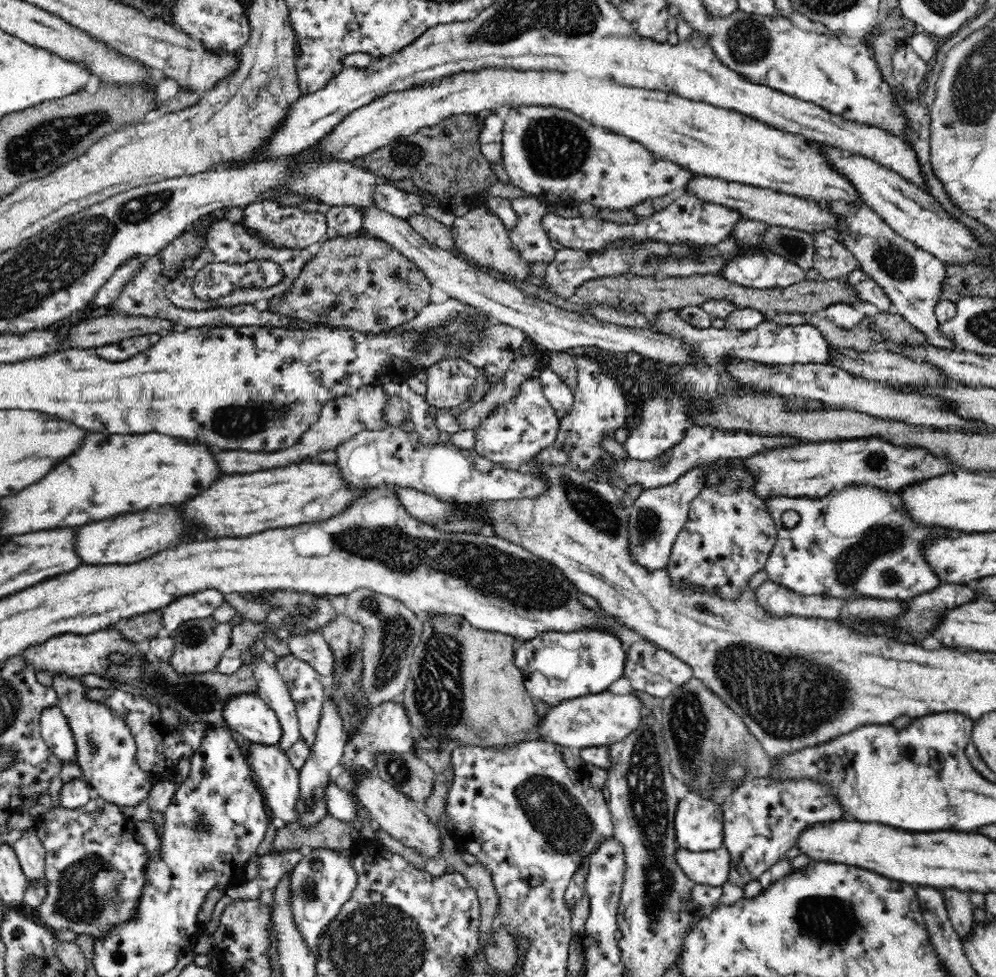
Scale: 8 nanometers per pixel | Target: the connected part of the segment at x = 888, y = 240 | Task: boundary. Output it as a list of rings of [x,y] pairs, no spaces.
[[[866,204],[842,209],[833,205],[828,206],[828,210],[837,211],[836,216],[842,217],[843,225],[847,226],[847,230],[842,235],[835,236],[836,240],[840,240],[840,243],[851,249],[856,262],[860,263],[860,269],[872,276],[887,293],[888,299],[891,300],[888,312],[901,315],[906,323],[925,336],[929,345],[948,351],[958,350],[955,341],[940,328],[939,320],[935,315],[935,306],[940,301],[940,292],[943,291],[943,285],[946,283],[946,265],[933,254],[902,239],[888,227],[876,211]]]

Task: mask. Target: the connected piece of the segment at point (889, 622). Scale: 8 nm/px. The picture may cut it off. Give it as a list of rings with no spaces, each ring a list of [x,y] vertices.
[[[940,583],[930,592],[912,597],[905,602],[905,608],[894,618],[834,618],[837,622],[844,623],[845,626],[852,626],[857,634],[866,635],[886,635],[898,640],[899,642],[912,642],[920,645],[920,642],[928,636],[934,635],[936,628],[946,618],[948,611],[954,611],[955,608],[962,607],[964,604],[978,600],[980,592],[974,592],[970,586],[962,584]]]

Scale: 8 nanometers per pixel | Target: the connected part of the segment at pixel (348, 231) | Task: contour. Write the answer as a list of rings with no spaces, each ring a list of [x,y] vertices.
[[[348,205],[331,206],[325,215],[327,235],[323,240],[336,238],[336,236],[352,235],[363,229],[362,211],[358,207]]]

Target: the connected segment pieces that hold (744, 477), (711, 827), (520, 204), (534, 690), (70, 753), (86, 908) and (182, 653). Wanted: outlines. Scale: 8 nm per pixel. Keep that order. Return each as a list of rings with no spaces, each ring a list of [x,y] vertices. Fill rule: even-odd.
[[[734,466],[720,482],[713,482],[708,489],[703,489],[690,505],[690,516],[672,545],[666,566],[674,580],[703,585],[705,589],[718,590],[724,598],[730,598],[742,589],[749,588],[750,577],[765,569],[766,560],[777,539],[777,530],[765,500],[754,493],[753,473],[745,470],[746,468],[747,466]]]
[[[689,791],[680,799],[675,814],[679,848],[706,852],[724,845],[723,808],[712,799]]]
[[[533,195],[513,199],[511,203],[514,213],[520,216],[520,228],[509,232],[510,241],[526,262],[549,265],[556,250],[550,245],[551,239],[542,227],[542,218],[548,212],[546,203]]]
[[[581,626],[568,632],[543,632],[528,639],[515,651],[514,662],[522,671],[526,690],[552,707],[564,699],[608,691],[608,686],[624,674],[627,652],[610,629]]]
[[[58,707],[48,708],[40,716],[39,727],[42,738],[58,760],[68,764],[78,764],[76,759],[76,739],[68,719]]]
[[[93,794],[80,808],[70,810],[62,806],[54,807],[36,821],[34,829],[43,841],[44,877],[47,879],[47,895],[34,912],[42,926],[50,926],[52,932],[72,930],[78,937],[86,934],[99,942],[114,934],[115,927],[139,918],[139,904],[149,882],[151,854],[141,843],[136,842],[134,820],[124,818],[126,816],[118,806]]]
[[[210,615],[205,619],[184,621],[174,631],[175,647],[170,663],[179,673],[196,674],[214,671],[222,655],[231,644],[231,623],[220,623]]]

